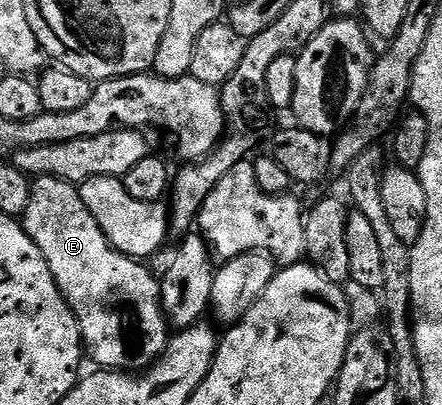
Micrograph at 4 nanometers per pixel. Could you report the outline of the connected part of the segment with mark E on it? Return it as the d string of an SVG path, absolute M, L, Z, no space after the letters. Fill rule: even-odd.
M36 177L31 187L29 208L23 213L21 225L33 244L37 244L41 256L45 256L57 288L75 313L86 353L96 362L94 365L120 372L143 372L154 366L167 350L169 341L169 323L159 292L160 279L156 275L154 278L143 267L146 265L142 261L126 258L111 248L97 220L93 220L89 208L85 208L78 185L63 178Z

